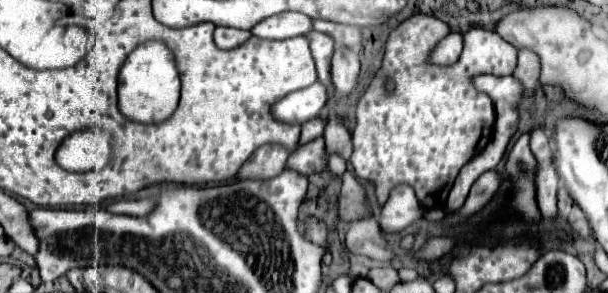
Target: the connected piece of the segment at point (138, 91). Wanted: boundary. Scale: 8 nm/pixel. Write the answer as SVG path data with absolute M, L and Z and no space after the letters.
M163 41L141 43L119 71L117 94L119 111L127 119L139 123L165 121L179 103L179 71L173 51Z

